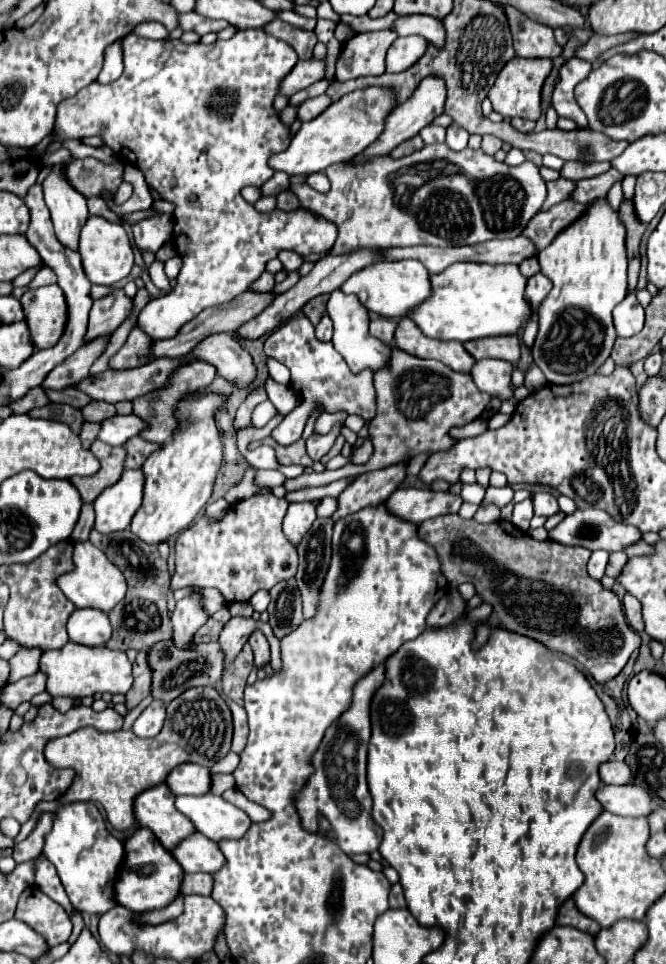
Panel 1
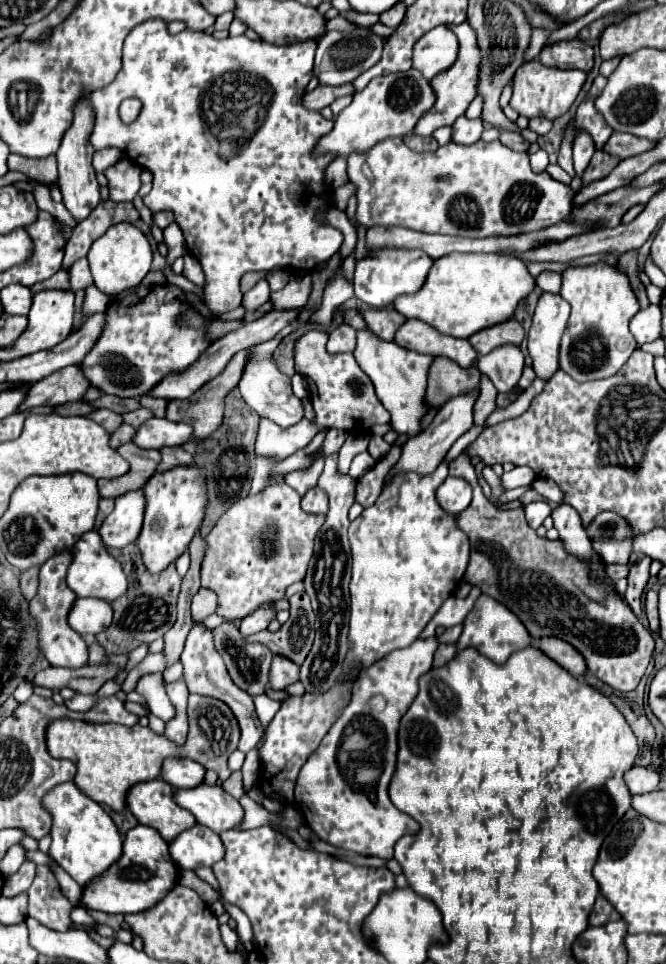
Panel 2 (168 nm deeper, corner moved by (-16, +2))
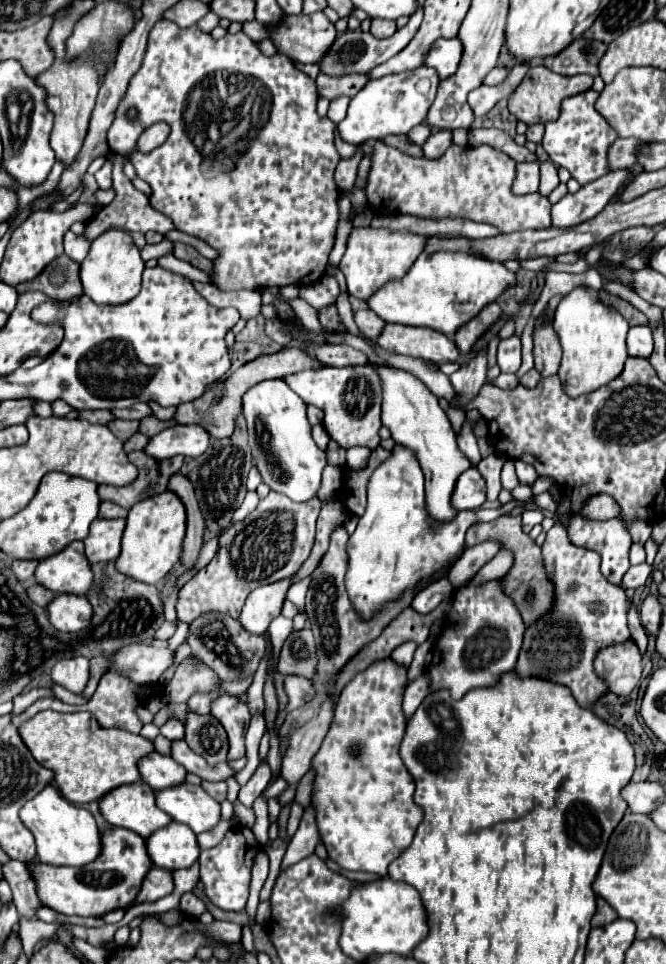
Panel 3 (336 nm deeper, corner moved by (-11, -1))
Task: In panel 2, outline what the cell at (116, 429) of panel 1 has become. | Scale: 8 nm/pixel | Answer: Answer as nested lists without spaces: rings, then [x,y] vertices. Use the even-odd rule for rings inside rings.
[[[152,417],[144,427],[136,429],[136,435],[132,437],[132,443],[136,443],[142,449],[160,449],[164,445],[174,447],[182,445],[192,437],[192,427],[188,423],[172,423],[168,419]]]

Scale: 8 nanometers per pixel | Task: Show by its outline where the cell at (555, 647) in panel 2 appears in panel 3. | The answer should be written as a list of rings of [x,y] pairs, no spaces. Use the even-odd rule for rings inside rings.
[[[555,524],[547,532],[543,562],[549,580],[555,584],[555,602],[547,616],[527,626],[523,648],[515,666],[515,674],[519,674],[519,678],[535,676],[567,686],[583,708],[593,708],[593,704],[609,692],[607,682],[599,678],[593,668],[593,660],[599,650],[623,644],[631,638],[627,628],[631,600],[627,600],[619,586],[613,586],[607,578],[603,578],[599,570],[601,560],[593,558],[599,558],[599,554],[595,554],[595,550],[573,546],[563,526]]]

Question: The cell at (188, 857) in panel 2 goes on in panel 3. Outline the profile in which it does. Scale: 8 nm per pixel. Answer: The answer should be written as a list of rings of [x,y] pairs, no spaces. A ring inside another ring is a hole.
[[[177,822],[155,830],[149,838],[145,838],[145,846],[151,862],[169,870],[189,868],[197,862],[201,852],[193,830]]]

